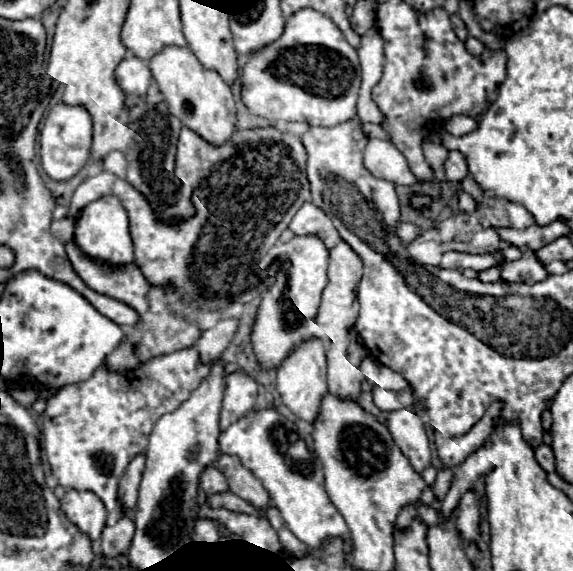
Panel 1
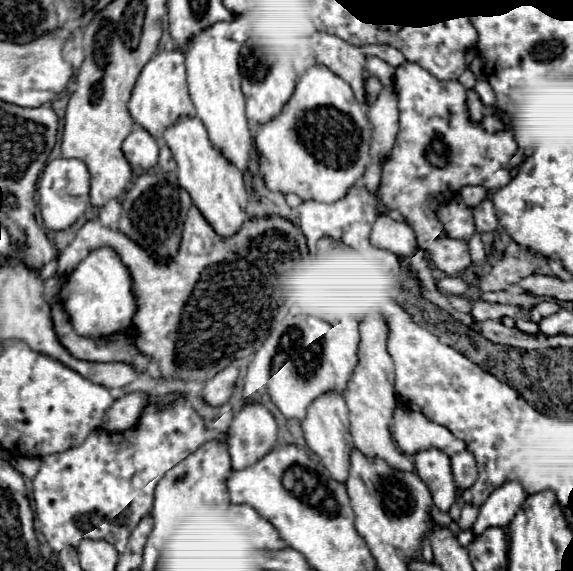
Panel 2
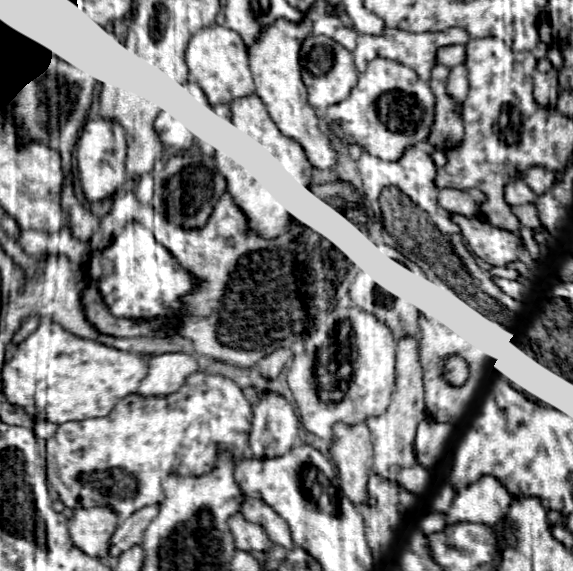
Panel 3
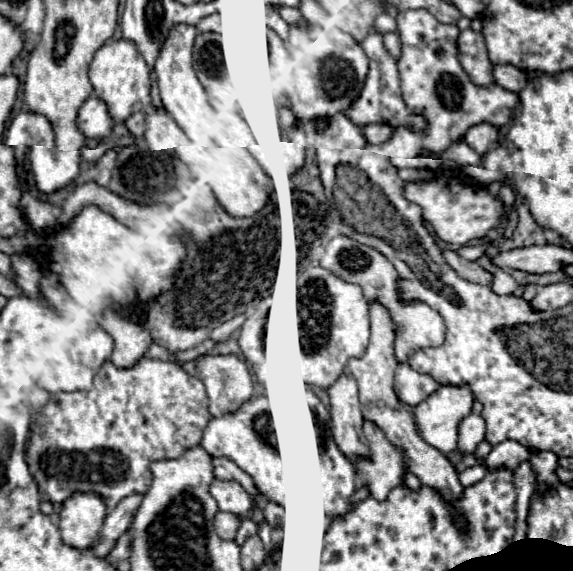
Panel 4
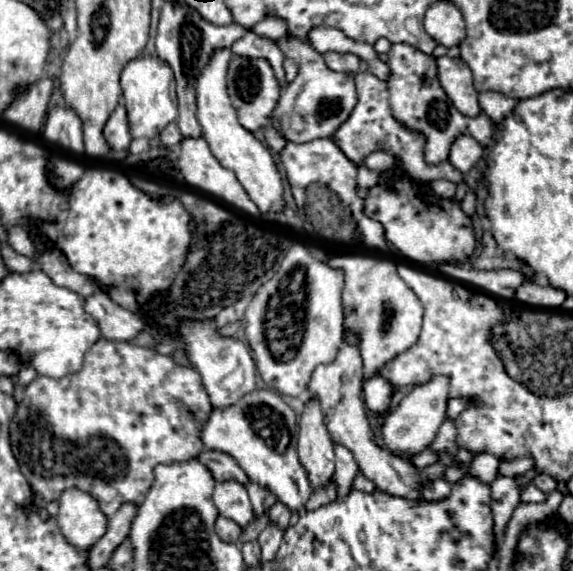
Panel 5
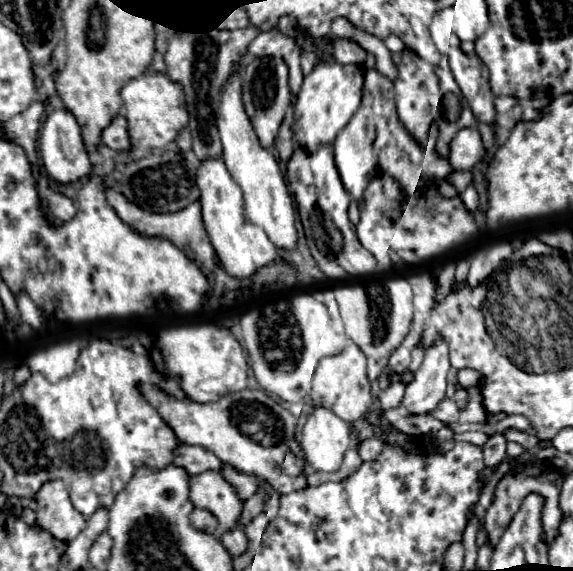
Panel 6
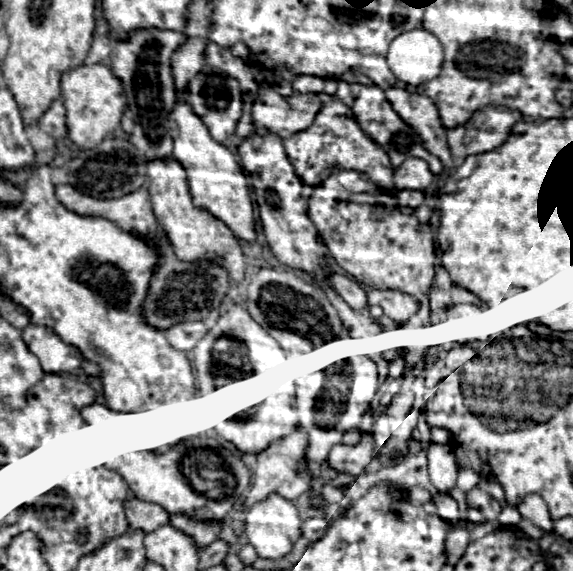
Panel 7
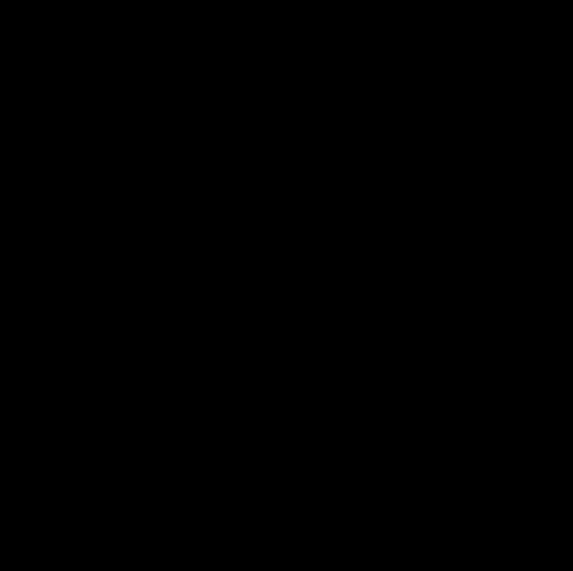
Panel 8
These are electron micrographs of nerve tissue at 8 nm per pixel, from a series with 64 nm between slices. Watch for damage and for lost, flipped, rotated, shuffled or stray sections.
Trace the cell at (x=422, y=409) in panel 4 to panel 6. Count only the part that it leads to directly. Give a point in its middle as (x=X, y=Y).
(x=427, y=389)

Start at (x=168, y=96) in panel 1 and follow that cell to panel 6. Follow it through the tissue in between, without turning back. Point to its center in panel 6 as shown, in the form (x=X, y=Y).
(x=239, y=246)

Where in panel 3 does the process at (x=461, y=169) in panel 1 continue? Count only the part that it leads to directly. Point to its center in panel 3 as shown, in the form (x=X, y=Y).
(x=526, y=215)

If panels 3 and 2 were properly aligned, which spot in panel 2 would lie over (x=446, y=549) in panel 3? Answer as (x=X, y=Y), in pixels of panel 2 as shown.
(x=475, y=553)

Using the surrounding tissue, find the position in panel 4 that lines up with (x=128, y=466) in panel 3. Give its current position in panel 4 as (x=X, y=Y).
(x=113, y=447)

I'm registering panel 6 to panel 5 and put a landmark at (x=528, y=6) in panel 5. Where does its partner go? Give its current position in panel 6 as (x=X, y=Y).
(x=548, y=13)

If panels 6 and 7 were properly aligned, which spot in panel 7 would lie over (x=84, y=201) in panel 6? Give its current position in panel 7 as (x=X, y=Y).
(x=30, y=197)

